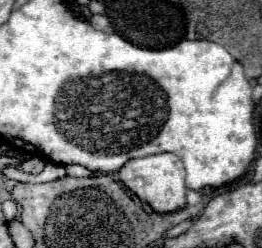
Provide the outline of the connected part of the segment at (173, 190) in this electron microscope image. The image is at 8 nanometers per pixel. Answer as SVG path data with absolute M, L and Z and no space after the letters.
M153 154L145 158L135 158L127 162L119 170L121 182L139 196L139 200L147 202L155 212L175 212L185 206L185 170L183 162L175 154Z

